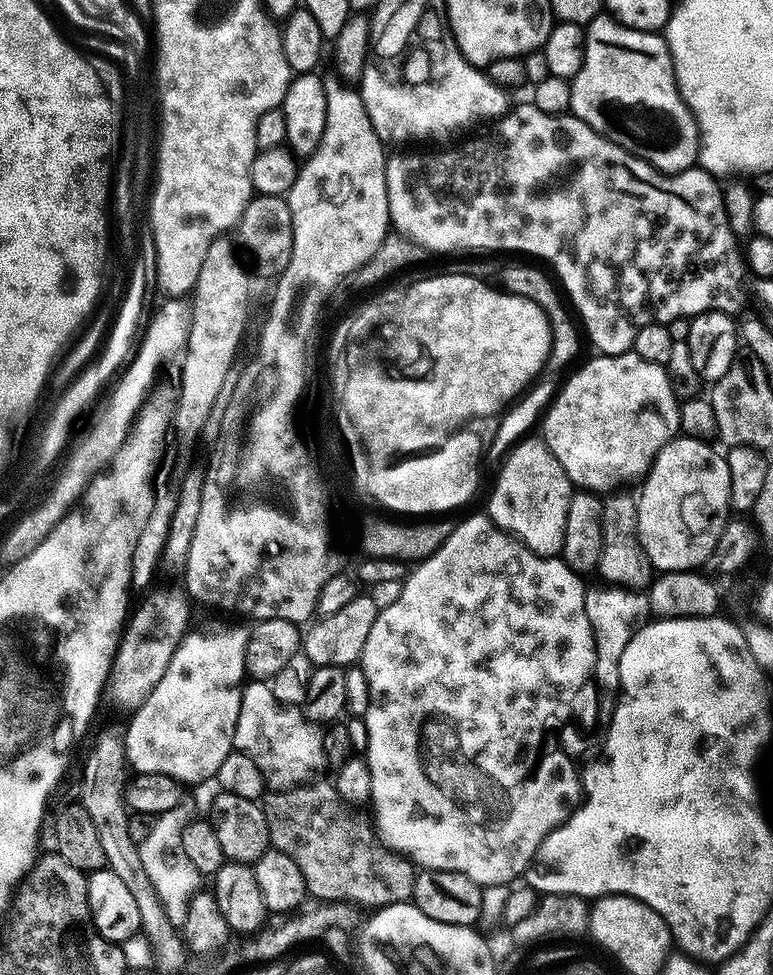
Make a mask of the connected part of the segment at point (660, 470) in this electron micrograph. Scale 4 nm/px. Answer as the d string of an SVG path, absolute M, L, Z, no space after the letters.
M677 435L656 455L648 475L639 485L636 505L640 544L657 573L703 569L718 546L718 538L722 538L722 530L728 525L732 508L728 457L723 451L715 452L708 444L711 443L704 438Z

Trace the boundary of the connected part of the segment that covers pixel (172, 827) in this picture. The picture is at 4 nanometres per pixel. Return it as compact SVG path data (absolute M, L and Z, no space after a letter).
M186 796L178 806L174 806L173 810L164 811L162 815L155 817L152 829L139 845L144 869L161 898L170 922L175 926L184 924L188 904L199 891L202 883L200 872L191 863L183 846L184 832L194 822L197 814L195 802L190 796Z

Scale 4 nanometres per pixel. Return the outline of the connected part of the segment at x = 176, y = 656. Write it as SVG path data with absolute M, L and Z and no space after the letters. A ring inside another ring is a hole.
M224 628L221 632L189 631L174 650L162 682L150 693L146 702L131 715L128 733L122 736L127 763L133 773L166 774L185 786L211 781L218 766L233 752L234 730L238 726L240 693L246 680L244 647L249 629Z

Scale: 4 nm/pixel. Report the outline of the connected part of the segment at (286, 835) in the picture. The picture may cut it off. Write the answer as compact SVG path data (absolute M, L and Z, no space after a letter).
M314 782L299 788L288 788L285 792L269 791L267 795L263 797L262 807L266 814L266 826L270 830L270 838L272 839L271 847L273 849L277 848L275 851L279 853L279 855L286 857L290 862L294 862L294 866L298 870L302 870L302 878L308 887L309 897L318 900L347 900L349 904L357 906L365 906L364 904L383 906L385 904L402 904L411 901L417 874L417 869L414 867L412 861L407 857L397 856L395 852L391 852L388 848L385 848L379 839L373 838L371 835L368 837L367 834L360 829L359 822L352 817L353 809L337 794L335 787L333 787L331 783L324 783L325 782Z

